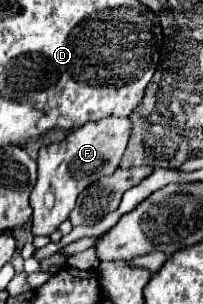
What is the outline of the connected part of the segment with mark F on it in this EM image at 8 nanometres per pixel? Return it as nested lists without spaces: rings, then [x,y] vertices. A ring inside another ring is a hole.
[[[108,116],[96,122],[84,124],[76,132],[72,132],[62,142],[52,142],[40,148],[38,154],[38,182],[30,194],[32,214],[32,234],[34,236],[50,236],[58,226],[68,220],[70,210],[76,204],[78,194],[102,176],[110,176],[126,150],[126,142],[130,136],[130,122],[126,118]]]

